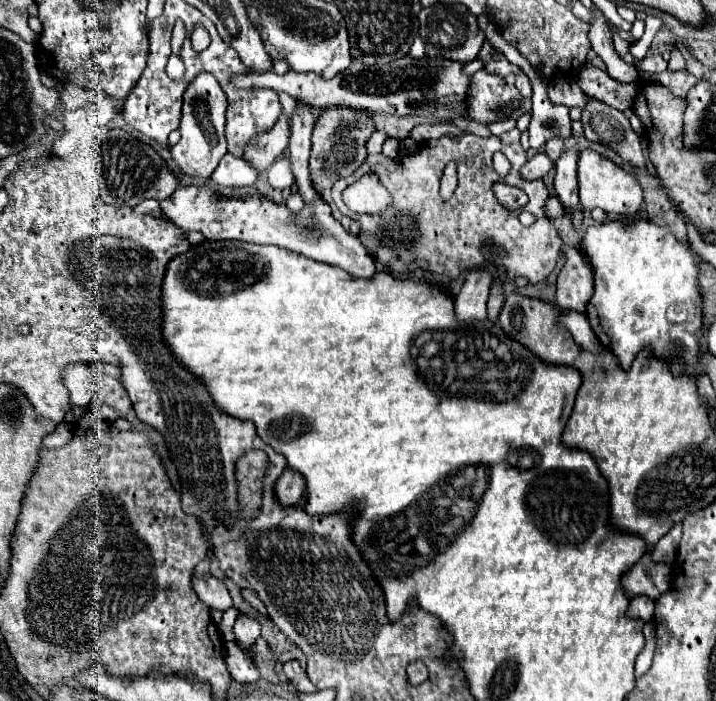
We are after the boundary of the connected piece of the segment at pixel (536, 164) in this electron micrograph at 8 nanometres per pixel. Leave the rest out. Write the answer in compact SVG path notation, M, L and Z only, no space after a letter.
M537 153L531 161L527 161L527 165L521 169L521 175L525 179L541 179L549 173L549 169L553 169L553 161L545 155L545 153Z

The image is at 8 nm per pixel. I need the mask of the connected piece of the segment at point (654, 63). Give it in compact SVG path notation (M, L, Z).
M645 55L643 59L639 59L637 63L637 69L639 71L645 71L645 73L661 73L667 69L667 61L661 57L661 55Z

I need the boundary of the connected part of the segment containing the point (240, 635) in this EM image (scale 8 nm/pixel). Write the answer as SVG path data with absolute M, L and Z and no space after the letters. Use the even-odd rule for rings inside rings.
M239 613L233 631L235 631L235 641L237 641L241 647L251 647L251 645L255 643L255 639L259 637L259 633L261 633L261 623L259 623L259 619L253 617L253 615Z

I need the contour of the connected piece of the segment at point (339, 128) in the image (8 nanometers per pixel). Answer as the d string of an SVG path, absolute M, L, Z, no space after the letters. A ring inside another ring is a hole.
M339 105L337 109L323 109L323 113L319 115L313 129L313 137L311 137L313 145L311 145L311 157L309 157L309 175L311 175L315 191L329 205L333 203L331 185L337 179L351 175L361 163L365 163L365 157L367 157L365 143L373 131L375 131L375 125L371 115L359 109L345 109Z

